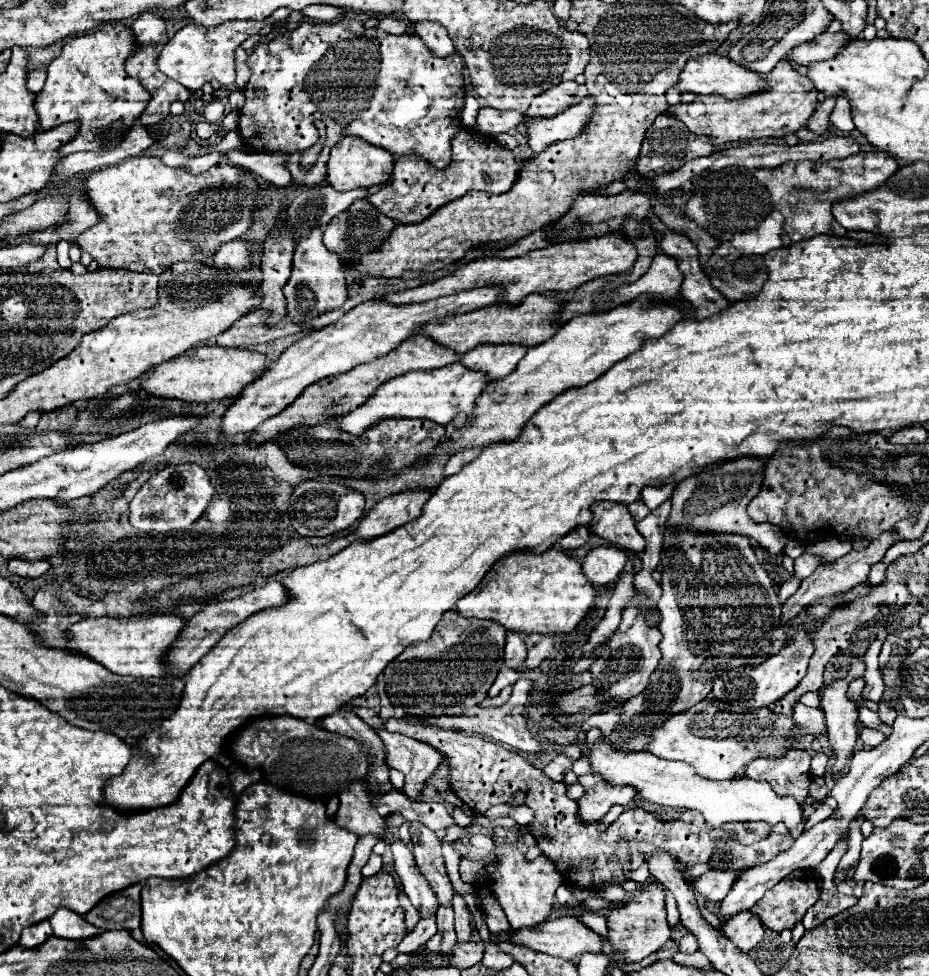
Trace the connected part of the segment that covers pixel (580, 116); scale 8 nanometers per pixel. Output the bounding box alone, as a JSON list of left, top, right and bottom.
[528,95,594,153]

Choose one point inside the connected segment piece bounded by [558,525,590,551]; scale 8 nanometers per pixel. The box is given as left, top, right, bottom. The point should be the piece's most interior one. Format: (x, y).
(577, 537)

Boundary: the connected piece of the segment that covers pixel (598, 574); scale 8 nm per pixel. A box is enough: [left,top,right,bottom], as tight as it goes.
[584,547,628,585]

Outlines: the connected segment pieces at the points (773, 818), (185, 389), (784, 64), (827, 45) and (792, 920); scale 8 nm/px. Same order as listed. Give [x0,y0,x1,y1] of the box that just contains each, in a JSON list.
[[588,743,806,829],[138,345,268,403],[668,61,817,145],[790,31,850,65],[750,875,820,931]]

